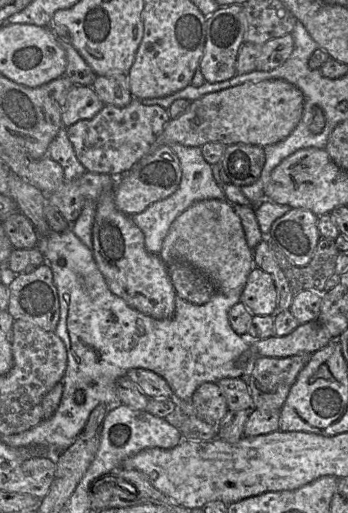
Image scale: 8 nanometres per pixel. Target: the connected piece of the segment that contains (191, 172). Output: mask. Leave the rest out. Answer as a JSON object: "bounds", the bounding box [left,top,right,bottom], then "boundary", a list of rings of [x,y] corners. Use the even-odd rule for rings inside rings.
{"bounds":[133,143,227,255],"boundary":[[[179,143],[171,144],[172,150],[179,158],[182,178],[179,188],[172,195],[150,205],[144,212],[133,215],[134,223],[144,234],[146,250],[151,254],[159,255],[170,226],[175,219],[197,201],[218,199],[227,201],[223,190],[217,185],[212,166],[204,159],[201,147],[189,147]]]}

